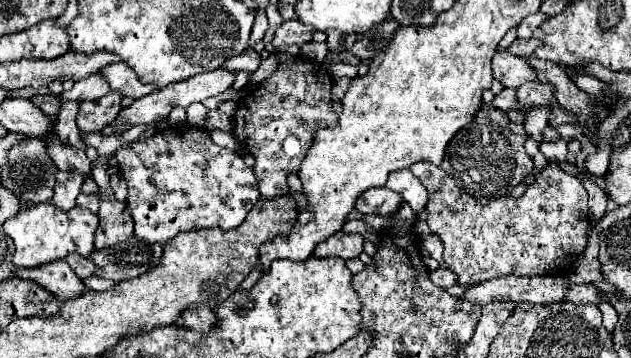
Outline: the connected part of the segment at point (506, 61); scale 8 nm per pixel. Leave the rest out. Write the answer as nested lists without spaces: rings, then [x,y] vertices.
[[[509,50],[497,52],[491,62],[493,78],[499,80],[505,88],[519,88],[521,84],[535,80],[535,70],[519,56],[513,56]]]

